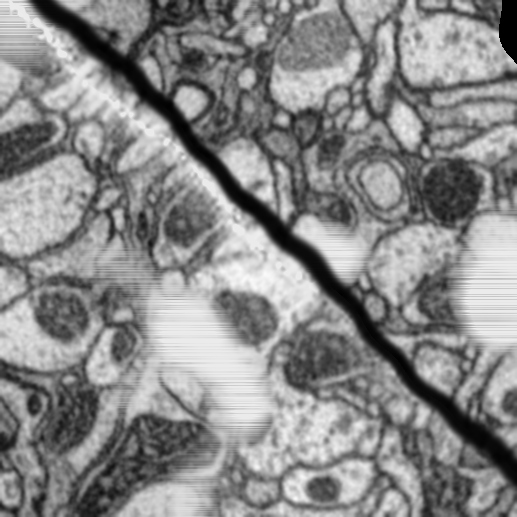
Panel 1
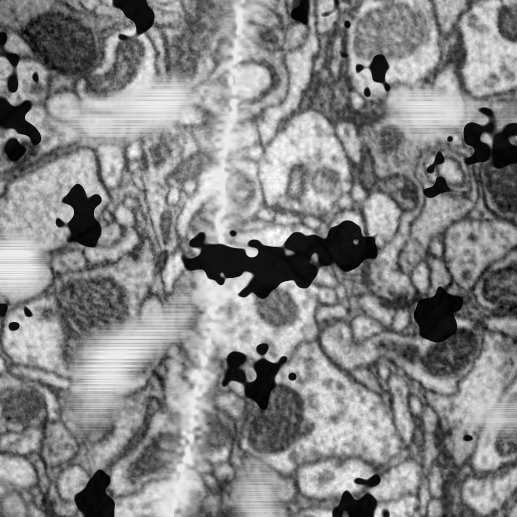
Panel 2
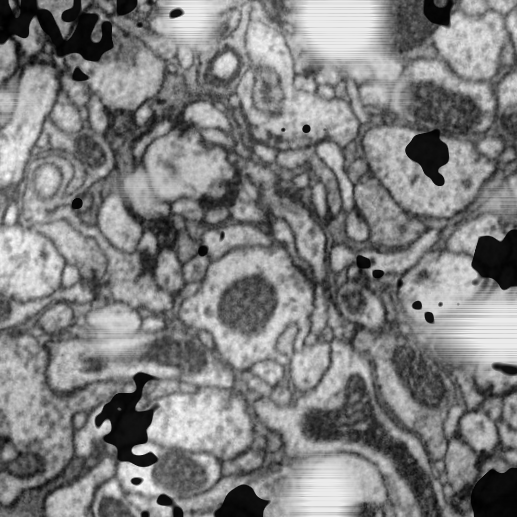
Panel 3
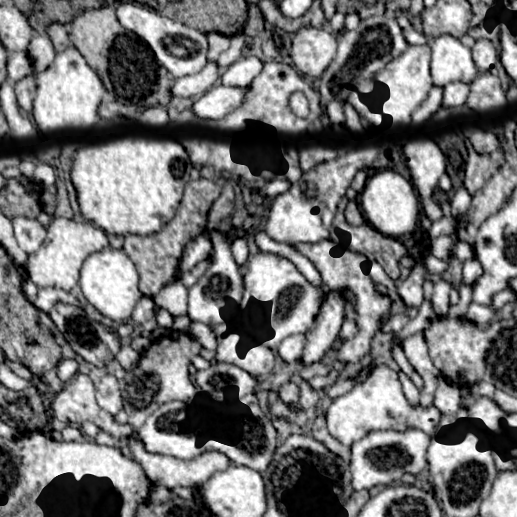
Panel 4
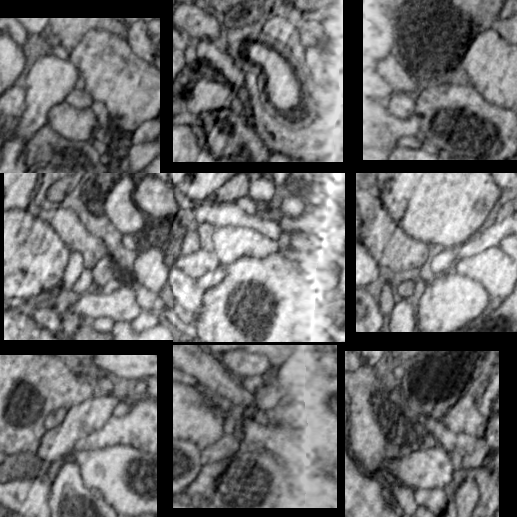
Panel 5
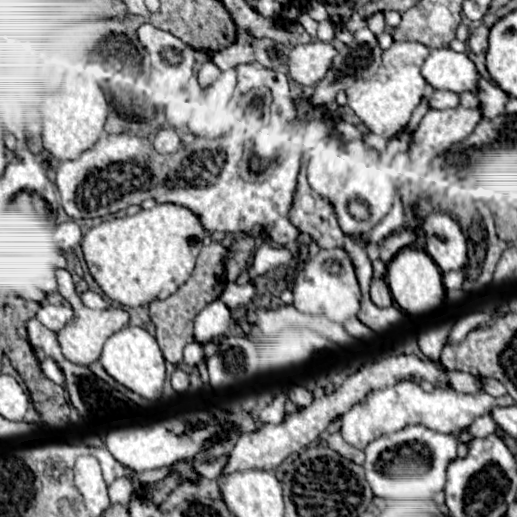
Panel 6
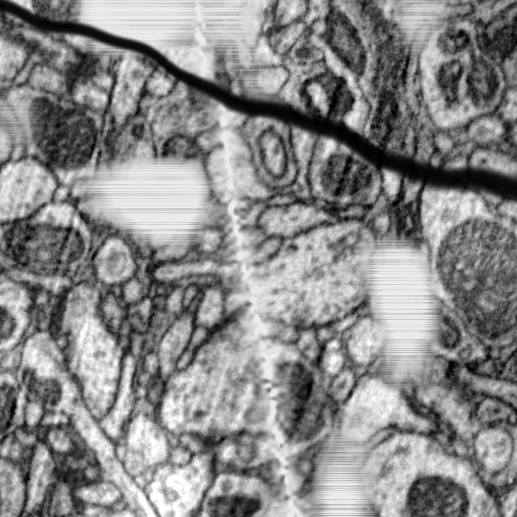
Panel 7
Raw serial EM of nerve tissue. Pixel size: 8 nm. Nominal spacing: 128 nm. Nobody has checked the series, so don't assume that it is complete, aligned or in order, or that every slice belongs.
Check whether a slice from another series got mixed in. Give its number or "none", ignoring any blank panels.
none

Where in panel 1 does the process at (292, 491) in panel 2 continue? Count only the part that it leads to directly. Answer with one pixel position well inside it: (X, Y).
(260, 493)

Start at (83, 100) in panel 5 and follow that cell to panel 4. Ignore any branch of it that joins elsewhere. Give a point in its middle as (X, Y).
(457, 94)

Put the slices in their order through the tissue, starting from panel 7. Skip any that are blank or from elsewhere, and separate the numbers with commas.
7, 2, 1, 3, 5, 6, 4

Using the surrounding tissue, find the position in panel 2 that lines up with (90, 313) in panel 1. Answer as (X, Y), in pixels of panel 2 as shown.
(118, 312)

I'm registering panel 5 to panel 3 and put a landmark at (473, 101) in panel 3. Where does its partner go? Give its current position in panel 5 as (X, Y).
(507, 128)

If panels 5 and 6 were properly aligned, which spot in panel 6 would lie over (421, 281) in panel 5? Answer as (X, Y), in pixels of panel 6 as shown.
(156, 337)

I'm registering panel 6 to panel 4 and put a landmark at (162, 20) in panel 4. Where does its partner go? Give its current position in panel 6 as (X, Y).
(150, 28)

